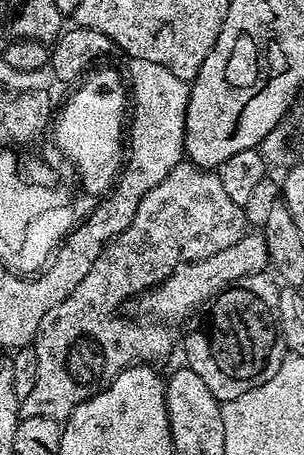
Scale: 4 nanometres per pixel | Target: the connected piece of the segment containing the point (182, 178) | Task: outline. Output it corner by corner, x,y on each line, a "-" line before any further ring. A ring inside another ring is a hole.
189,161
177,163
160,185
144,193
132,221
107,243
100,257
96,257
96,265
92,265
88,277
72,289
66,300
49,309
40,321
38,335
32,344
36,353
36,385
32,393
20,401
21,418
48,417
65,421
85,399
91,399
95,391
108,386
125,367
131,364
158,365
161,359
168,358
174,347
174,335
166,328
169,326
158,321
133,323
114,310
129,295
137,297
151,287
157,287
181,263
195,263
197,259
220,253
220,249
228,249
228,245
236,245
247,231
246,212
224,193
217,170
198,167

